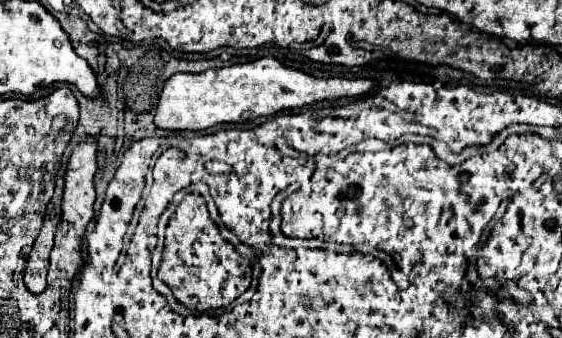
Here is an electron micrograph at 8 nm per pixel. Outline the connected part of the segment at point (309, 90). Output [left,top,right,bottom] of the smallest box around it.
[154,56,372,130]

